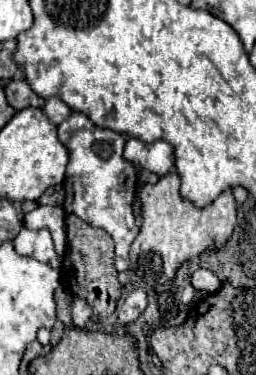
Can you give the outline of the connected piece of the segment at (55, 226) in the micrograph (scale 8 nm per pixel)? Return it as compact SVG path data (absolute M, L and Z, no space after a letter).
M38 206L24 216L26 228L48 228L54 234L54 246L60 258L66 252L66 212L62 206Z

